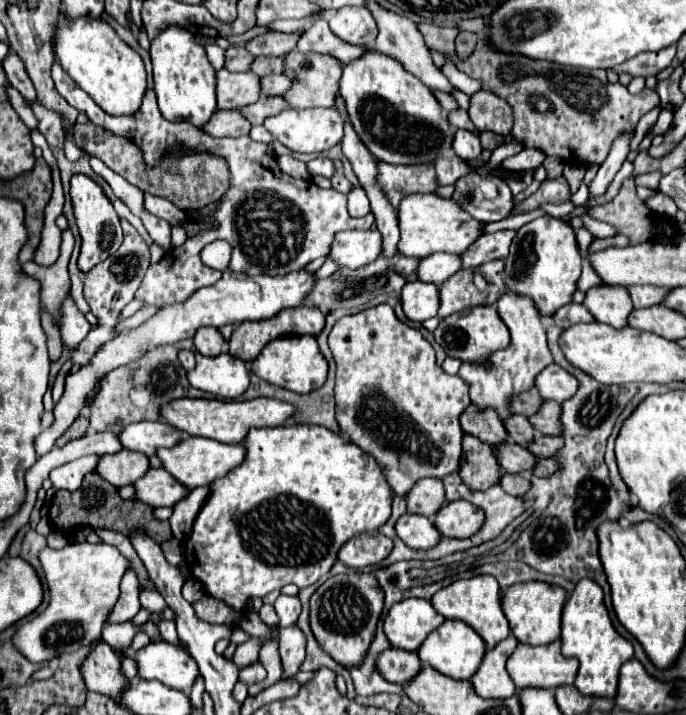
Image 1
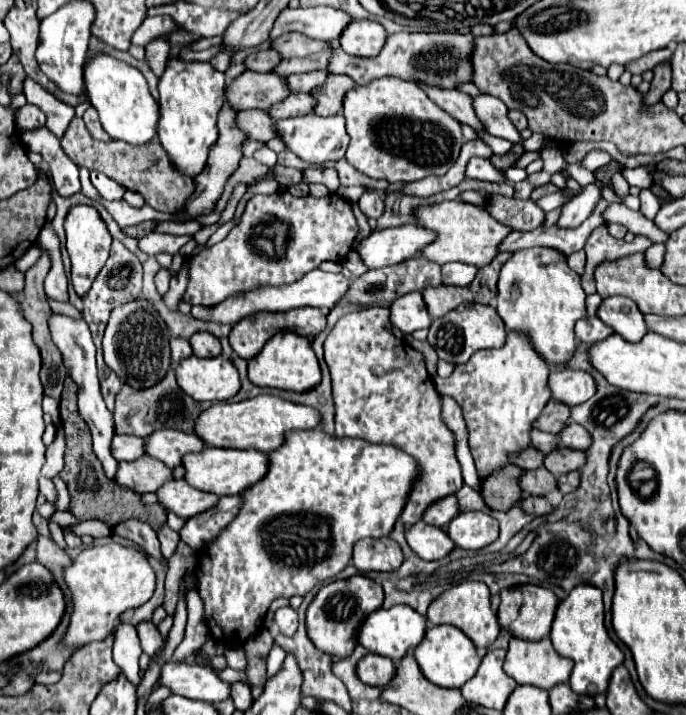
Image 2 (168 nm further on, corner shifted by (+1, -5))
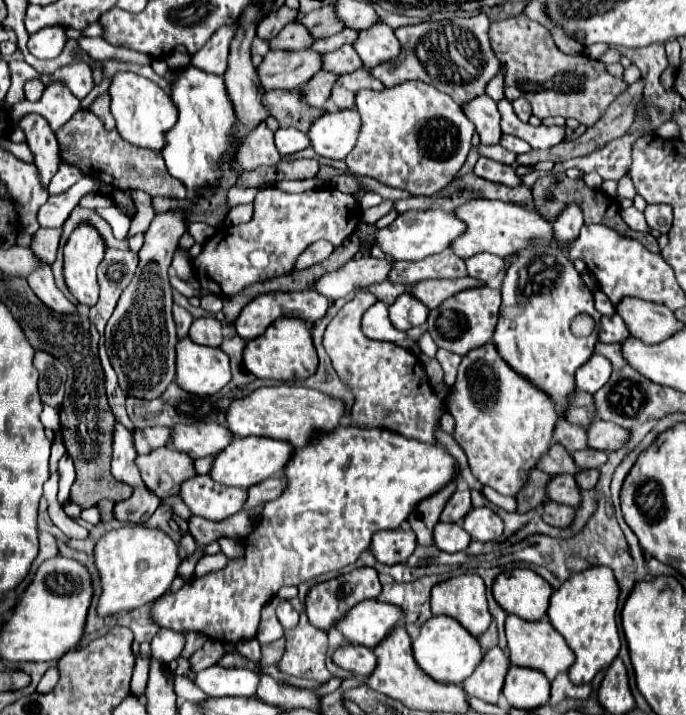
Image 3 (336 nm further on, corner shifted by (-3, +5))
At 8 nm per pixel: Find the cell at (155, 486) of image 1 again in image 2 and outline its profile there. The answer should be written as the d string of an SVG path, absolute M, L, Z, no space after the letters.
M170 480L164 486L160 486L156 490L158 502L174 512L180 518L192 518L204 510L208 510L210 506L216 504L218 496L216 494L208 494L208 492L200 492L192 486L188 486L188 482L184 480Z

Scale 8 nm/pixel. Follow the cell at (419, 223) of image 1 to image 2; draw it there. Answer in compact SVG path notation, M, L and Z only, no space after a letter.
M448 200L440 204L420 206L414 210L414 218L416 218L416 224L436 234L436 240L422 248L422 256L436 264L464 262L464 264L482 268L488 262L492 262L492 258L498 254L496 246L508 236L508 232L512 232L508 226L496 222L482 206L466 204L462 200Z

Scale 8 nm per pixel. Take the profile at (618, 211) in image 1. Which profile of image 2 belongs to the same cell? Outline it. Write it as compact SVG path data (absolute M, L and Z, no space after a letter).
M616 172L616 174L612 176L612 184L614 184L614 190L616 190L616 194L618 194L620 198L626 198L626 196L628 196L628 182L626 182L626 178L622 176L622 172Z

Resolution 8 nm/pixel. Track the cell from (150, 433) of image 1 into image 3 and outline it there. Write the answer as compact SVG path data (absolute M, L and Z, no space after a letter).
M178 424L172 432L172 448L186 452L194 460L220 454L232 440L234 434L222 424Z

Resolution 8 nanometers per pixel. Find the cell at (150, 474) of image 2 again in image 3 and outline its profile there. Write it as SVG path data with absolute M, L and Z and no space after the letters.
M172 446L158 448L146 456L138 456L136 464L146 488L162 500L176 496L182 482L196 476L194 460Z

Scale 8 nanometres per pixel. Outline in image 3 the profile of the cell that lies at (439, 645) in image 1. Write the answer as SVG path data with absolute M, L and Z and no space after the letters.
M432 616L420 628L420 634L412 640L412 650L414 650L416 664L430 678L444 684L462 684L482 660L482 648L478 640L472 634L468 634L456 620L446 616Z

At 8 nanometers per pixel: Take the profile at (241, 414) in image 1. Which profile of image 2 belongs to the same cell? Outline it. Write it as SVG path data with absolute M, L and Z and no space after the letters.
M256 396L244 402L224 402L214 404L208 410L204 410L196 422L194 432L200 440L204 440L206 446L218 446L218 448L254 448L264 454L276 450L282 444L282 438L288 430L310 430L320 424L320 416L314 408L294 404L290 400L282 400L278 396Z

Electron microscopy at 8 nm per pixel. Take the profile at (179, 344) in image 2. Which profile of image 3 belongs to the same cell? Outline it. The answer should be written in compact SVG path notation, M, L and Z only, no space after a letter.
M174 304L172 312L174 312L174 322L176 322L176 328L178 328L178 336L180 336L180 338L188 336L190 324L192 324L192 320L194 320L194 318L192 318L192 314L190 314L186 308L178 306L178 304Z

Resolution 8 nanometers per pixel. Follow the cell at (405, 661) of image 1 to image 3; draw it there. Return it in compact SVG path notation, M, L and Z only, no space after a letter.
M344 644L332 654L332 662L350 674L368 676L376 668L376 658L370 648L358 644Z

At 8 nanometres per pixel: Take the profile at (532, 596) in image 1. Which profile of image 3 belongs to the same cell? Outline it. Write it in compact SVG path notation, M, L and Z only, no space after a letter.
M518 568L496 576L492 582L492 594L508 614L536 622L546 616L552 588L536 572Z

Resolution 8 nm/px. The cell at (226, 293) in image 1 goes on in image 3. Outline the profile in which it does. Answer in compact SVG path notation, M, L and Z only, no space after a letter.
M374 256L356 258L350 260L346 266L342 266L340 270L322 276L314 288L326 298L342 298L352 294L356 286L366 288L370 284L388 280L392 264L394 262L388 258L374 258Z

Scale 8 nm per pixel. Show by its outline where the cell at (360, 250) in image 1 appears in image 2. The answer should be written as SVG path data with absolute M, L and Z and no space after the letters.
M404 224L400 228L374 230L356 246L356 252L366 268L372 270L414 258L432 240L434 234L430 230L416 224Z

